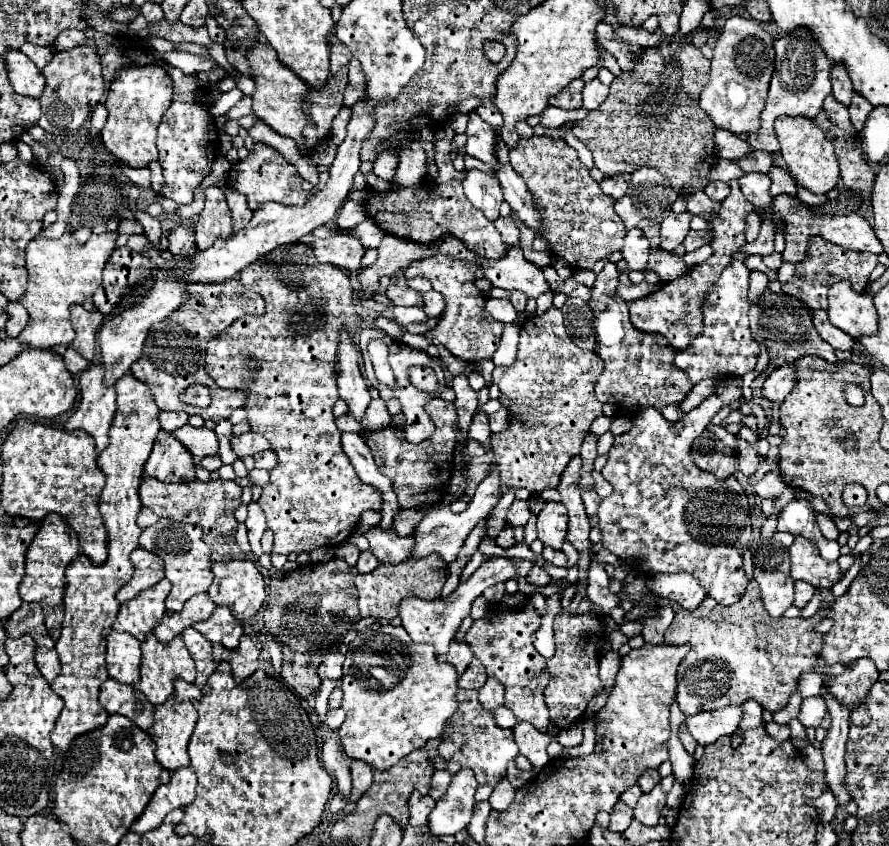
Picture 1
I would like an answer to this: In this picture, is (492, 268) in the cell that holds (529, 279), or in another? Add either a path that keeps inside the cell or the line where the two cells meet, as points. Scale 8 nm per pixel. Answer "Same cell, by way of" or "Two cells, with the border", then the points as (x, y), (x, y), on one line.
Same cell, by way of (512, 268)

